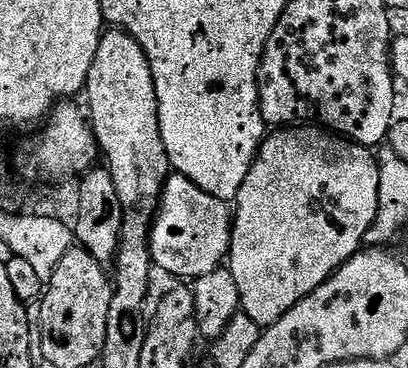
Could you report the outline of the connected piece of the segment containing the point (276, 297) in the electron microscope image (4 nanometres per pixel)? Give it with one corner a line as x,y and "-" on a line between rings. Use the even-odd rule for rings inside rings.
297,124
287,128
276,128
265,137
256,159
252,161
250,172
234,200
234,217
232,219
232,246
228,250
226,259
227,269
234,276
234,284
238,284
240,297
240,310
250,318
258,327
272,326
294,304
298,304
306,296
310,296
319,286
348,263
350,259
359,254
368,237
368,230
376,222
378,216
378,184
380,183
380,163
377,155
369,147
359,146
351,138
345,138
335,132
329,132
315,124

